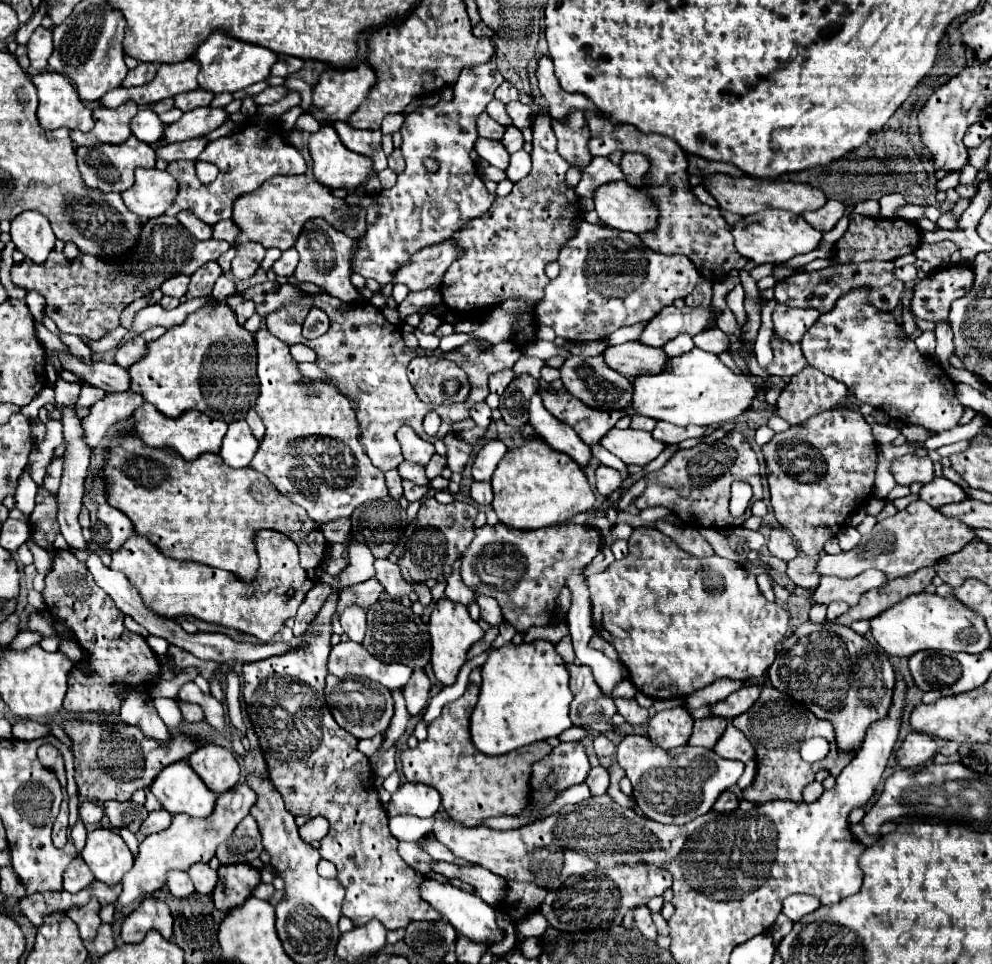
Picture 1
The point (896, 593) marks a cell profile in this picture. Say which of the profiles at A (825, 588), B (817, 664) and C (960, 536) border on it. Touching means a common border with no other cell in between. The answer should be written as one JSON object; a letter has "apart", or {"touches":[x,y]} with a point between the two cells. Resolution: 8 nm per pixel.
{"A":{"touches":[866,592]},"B":{"touches":[841,624]},"C":{"touches":[911,573]}}

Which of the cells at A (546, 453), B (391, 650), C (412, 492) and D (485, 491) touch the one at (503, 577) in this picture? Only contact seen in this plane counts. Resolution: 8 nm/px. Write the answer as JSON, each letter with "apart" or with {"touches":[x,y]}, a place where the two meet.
{"A":{"touches":[526,530]},"B":"apart","C":"apart","D":"apart"}

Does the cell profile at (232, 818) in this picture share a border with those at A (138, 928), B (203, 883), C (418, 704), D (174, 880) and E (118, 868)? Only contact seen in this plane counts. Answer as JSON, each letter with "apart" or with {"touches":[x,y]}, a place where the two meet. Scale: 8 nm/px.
{"A":{"touches":[143,899]},"B":{"touches":[195,863]},"C":"apart","D":{"touches":[173,870]},"E":{"touches":[129,870]}}

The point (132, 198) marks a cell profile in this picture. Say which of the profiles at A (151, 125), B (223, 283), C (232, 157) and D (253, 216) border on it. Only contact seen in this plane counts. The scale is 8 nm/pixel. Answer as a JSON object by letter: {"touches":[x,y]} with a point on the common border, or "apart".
{"A":"apart","B":"apart","C":{"touches":[177,188]},"D":"apart"}

